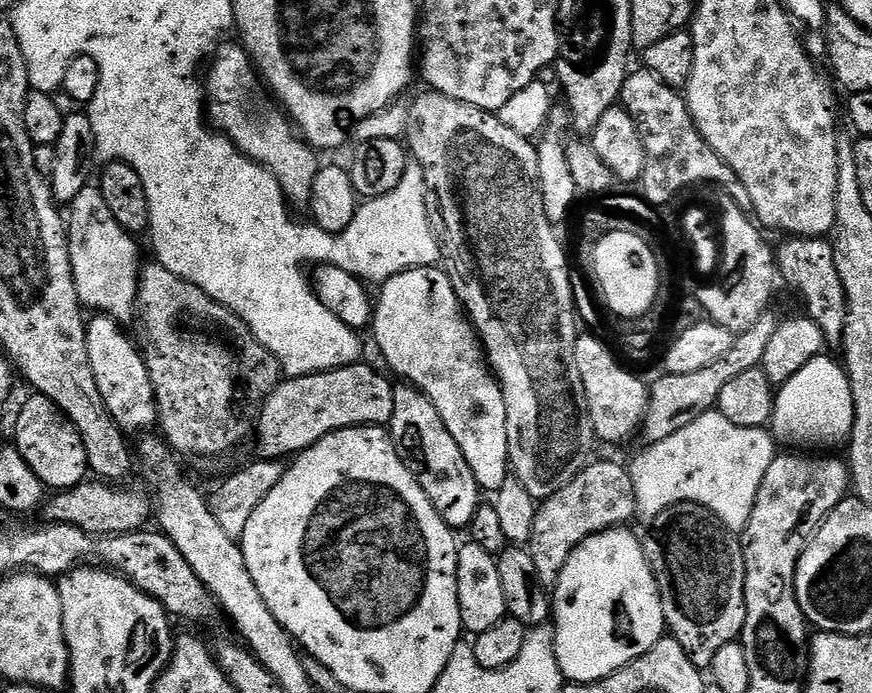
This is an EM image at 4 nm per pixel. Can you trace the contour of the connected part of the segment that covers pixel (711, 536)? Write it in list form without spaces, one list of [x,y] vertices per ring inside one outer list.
[[[673,504],[658,518],[651,521],[648,537],[643,537],[644,553],[652,573],[656,576],[658,590],[664,607],[664,622],[671,639],[678,641],[682,650],[701,670],[711,669],[714,658],[722,646],[741,639],[746,622],[746,566],[744,545],[737,533],[731,532],[708,508],[700,504]]]

